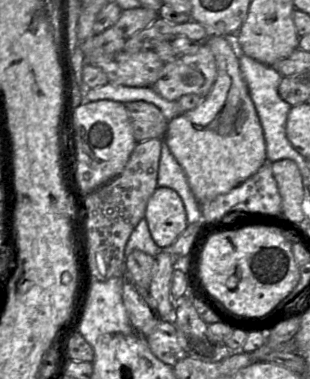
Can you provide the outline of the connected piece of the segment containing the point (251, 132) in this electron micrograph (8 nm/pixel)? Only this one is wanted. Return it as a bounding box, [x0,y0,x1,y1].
[165,35,267,204]

